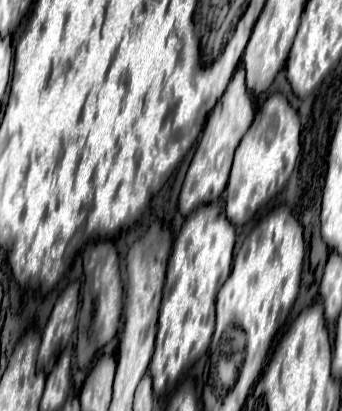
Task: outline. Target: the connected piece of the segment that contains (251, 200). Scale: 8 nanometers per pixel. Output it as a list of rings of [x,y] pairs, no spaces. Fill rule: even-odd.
[[[276,92],[258,106],[252,126],[240,140],[240,146],[236,148],[230,180],[226,186],[226,218],[236,226],[246,224],[256,214],[256,210],[278,192],[282,182],[288,180],[288,176],[294,170],[298,152],[300,152],[298,112],[290,106],[284,94]]]

